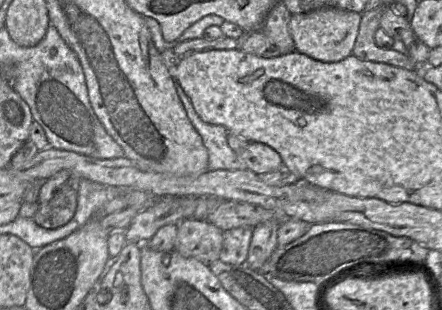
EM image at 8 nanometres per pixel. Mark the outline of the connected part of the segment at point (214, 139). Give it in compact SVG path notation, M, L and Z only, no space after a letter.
M174 82L186 114L202 138L208 151L208 171L244 168L239 157L228 145L228 131L224 126L205 123L196 113L191 101L178 82Z

